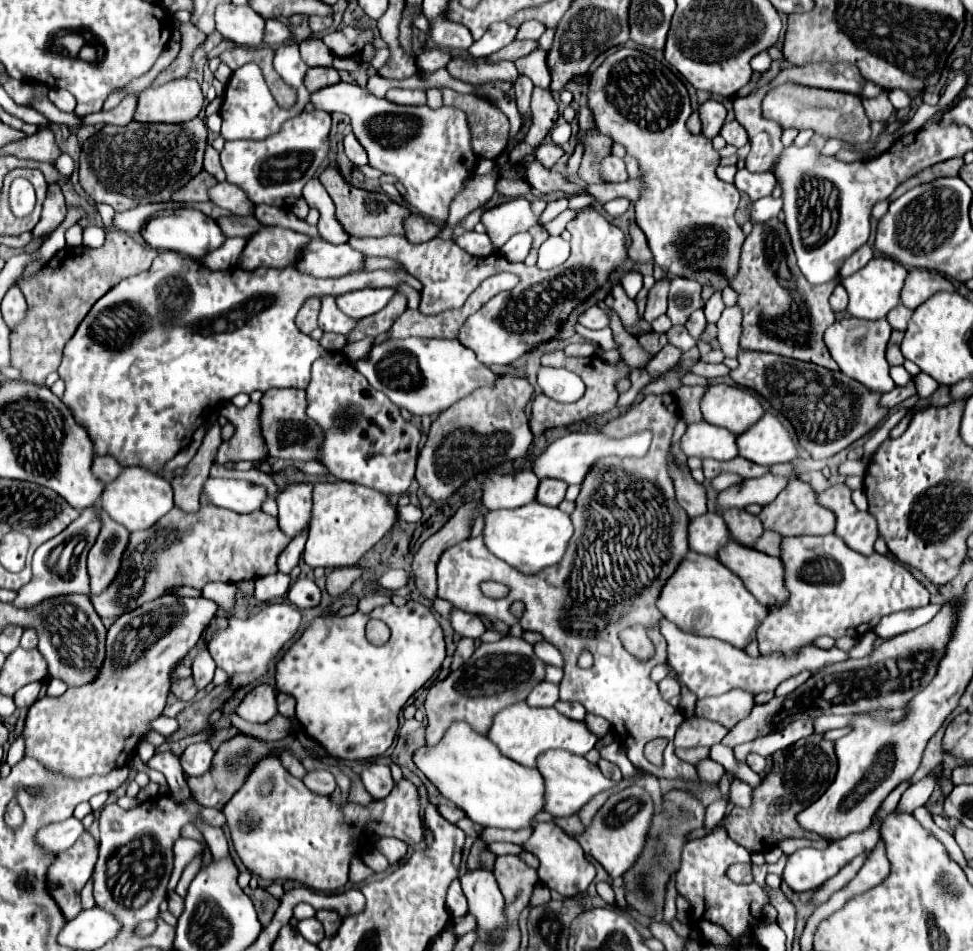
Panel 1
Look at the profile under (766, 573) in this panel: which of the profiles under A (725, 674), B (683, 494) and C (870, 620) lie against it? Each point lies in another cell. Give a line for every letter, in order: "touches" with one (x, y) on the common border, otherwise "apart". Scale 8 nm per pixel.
A: apart
B: apart
C: touches (785, 585)

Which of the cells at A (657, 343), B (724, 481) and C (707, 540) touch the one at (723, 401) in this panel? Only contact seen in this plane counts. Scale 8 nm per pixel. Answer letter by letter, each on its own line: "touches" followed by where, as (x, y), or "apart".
A: apart
B: apart
C: apart

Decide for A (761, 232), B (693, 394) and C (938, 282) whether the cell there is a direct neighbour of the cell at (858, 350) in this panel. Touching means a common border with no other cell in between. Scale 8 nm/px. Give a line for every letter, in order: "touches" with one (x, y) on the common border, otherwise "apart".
A: touches (828, 347)
B: apart
C: apart

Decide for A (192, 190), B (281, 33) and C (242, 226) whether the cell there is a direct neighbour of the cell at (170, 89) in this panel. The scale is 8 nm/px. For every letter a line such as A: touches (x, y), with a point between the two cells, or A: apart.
A: apart
B: apart
C: apart

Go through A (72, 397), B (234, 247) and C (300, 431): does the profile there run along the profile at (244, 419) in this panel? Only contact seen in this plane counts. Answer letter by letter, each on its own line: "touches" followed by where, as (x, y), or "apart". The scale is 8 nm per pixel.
A: touches (222, 403)
B: apart
C: touches (261, 430)

